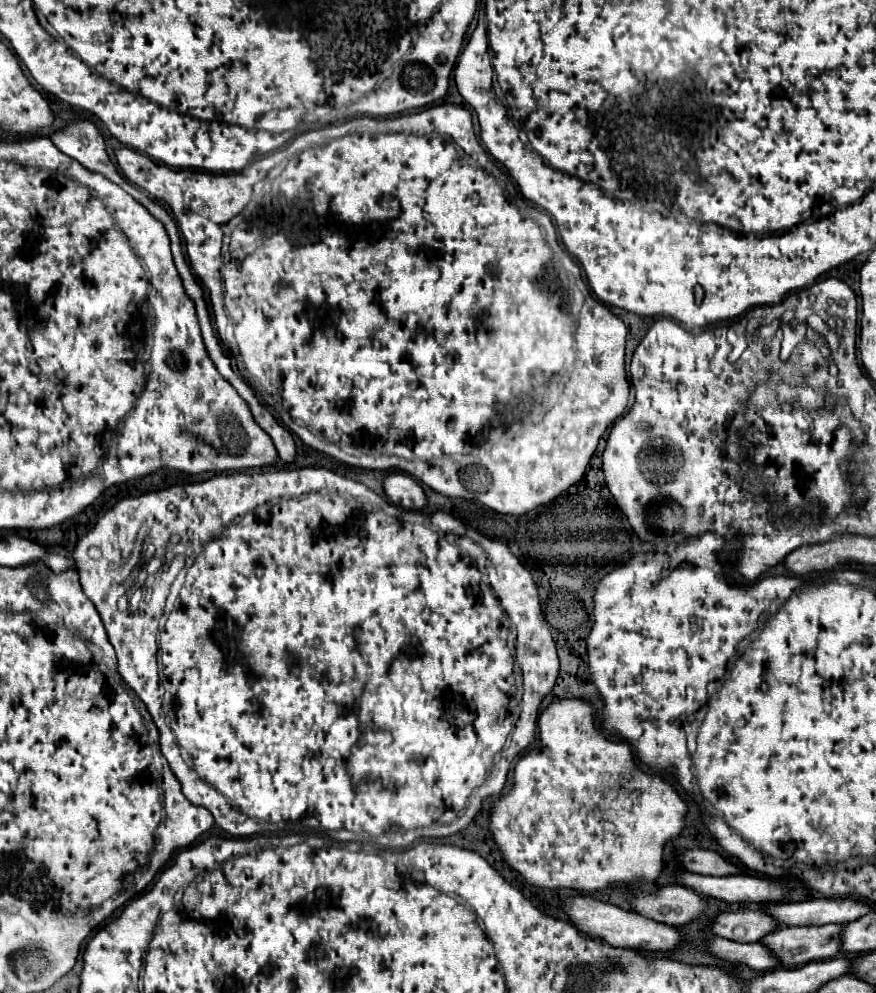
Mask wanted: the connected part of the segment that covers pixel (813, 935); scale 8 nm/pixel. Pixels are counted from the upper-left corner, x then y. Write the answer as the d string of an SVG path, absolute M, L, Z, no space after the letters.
M804 925L780 927L762 941L780 957L782 963L804 965L830 959L842 953L842 925Z

